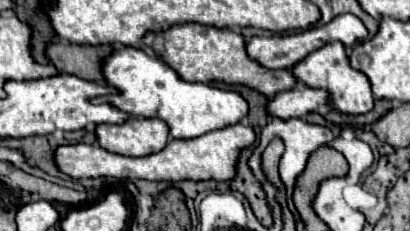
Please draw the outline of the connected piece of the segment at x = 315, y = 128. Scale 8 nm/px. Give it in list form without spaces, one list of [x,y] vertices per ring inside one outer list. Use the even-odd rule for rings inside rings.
[[[272,119],[260,133],[256,149],[264,149],[274,137],[284,141],[284,155],[280,159],[280,177],[284,185],[294,185],[294,179],[304,171],[306,159],[312,151],[332,141],[332,131],[322,125],[312,125],[300,119]]]

